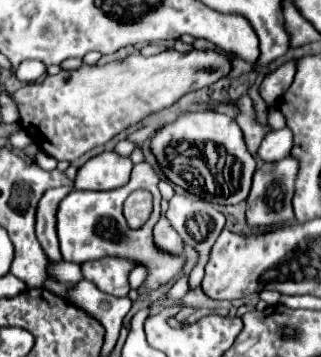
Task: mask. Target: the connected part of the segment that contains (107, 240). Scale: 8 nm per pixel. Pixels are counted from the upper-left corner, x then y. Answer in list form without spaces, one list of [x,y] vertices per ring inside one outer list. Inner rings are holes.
[[[142,162],[142,164],[134,164],[130,182],[126,186],[122,186],[122,188],[108,190],[108,192],[72,190],[60,202],[60,208],[58,208],[58,214],[56,214],[56,218],[58,218],[56,230],[58,230],[62,258],[68,260],[68,262],[76,262],[76,264],[82,264],[86,260],[106,258],[106,256],[132,258],[134,262],[138,262],[140,266],[144,266],[148,270],[148,276],[146,276],[144,284],[138,288],[140,296],[142,294],[150,294],[150,292],[166,286],[168,282],[176,280],[182,274],[186,258],[160,250],[154,244],[154,238],[152,238],[152,228],[158,222],[158,214],[160,214],[158,180],[160,180],[158,170],[154,166]],[[138,188],[144,188],[144,190],[152,192],[152,196],[154,196],[154,212],[152,212],[152,216],[148,218],[148,222],[142,228],[130,230],[130,226],[126,226],[126,218],[122,216],[122,206],[124,206],[124,200],[128,198],[128,194],[138,190]]]

